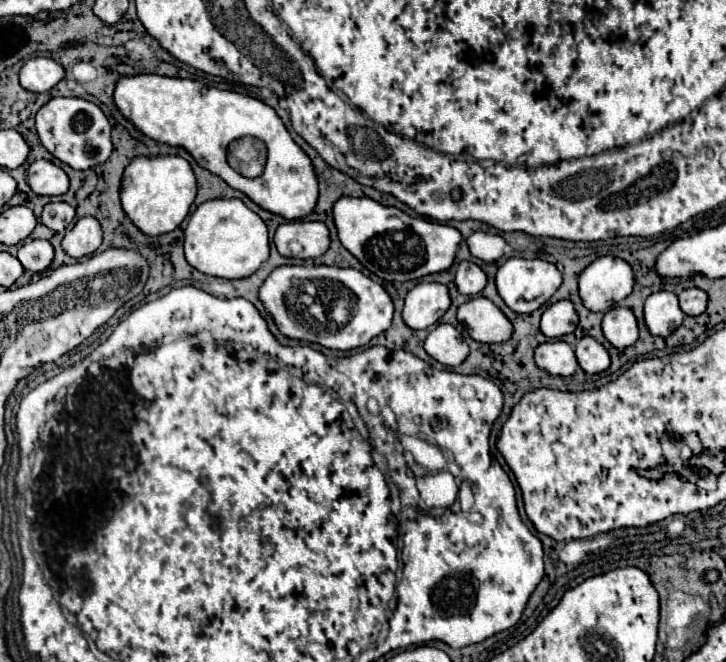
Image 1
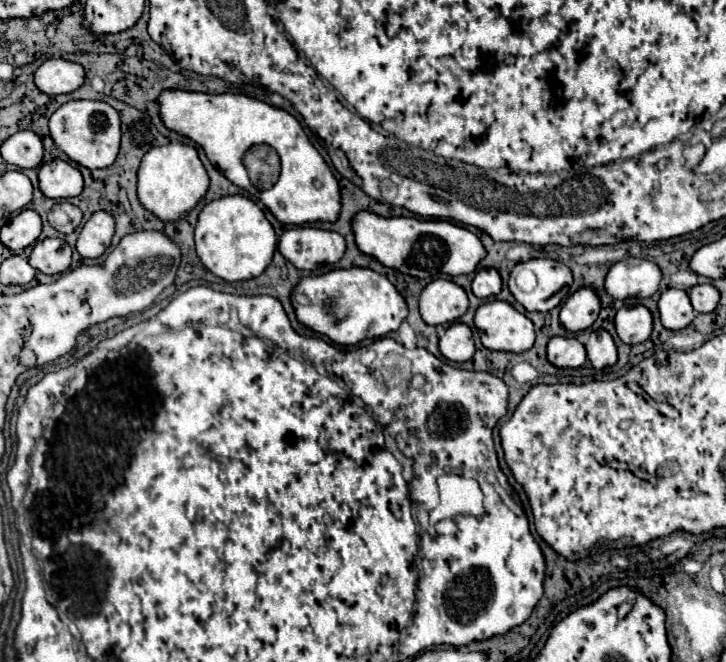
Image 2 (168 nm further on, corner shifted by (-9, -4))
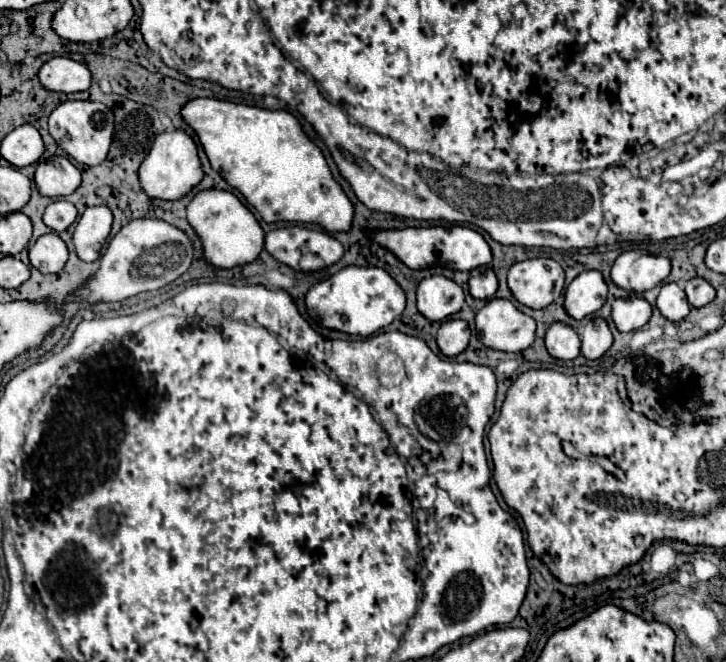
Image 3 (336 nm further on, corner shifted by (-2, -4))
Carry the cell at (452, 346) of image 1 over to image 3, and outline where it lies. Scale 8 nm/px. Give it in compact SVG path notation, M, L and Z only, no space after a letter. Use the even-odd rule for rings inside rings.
M449 319L439 327L437 345L447 357L459 355L469 345L469 325L463 319Z

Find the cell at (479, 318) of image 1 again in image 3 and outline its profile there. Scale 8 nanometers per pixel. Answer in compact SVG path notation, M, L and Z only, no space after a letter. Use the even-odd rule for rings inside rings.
M491 299L475 317L477 337L499 351L525 351L535 341L533 317L519 311L509 299Z

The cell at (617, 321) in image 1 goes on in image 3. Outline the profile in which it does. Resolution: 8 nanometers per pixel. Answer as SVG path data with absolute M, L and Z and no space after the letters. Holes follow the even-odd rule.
M643 297L615 299L613 303L613 321L619 331L641 329L651 317L651 305Z

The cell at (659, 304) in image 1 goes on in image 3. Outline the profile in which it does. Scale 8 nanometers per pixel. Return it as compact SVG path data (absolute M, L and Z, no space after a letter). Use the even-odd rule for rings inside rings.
M665 283L657 295L657 307L669 321L681 321L689 313L685 291L677 283Z

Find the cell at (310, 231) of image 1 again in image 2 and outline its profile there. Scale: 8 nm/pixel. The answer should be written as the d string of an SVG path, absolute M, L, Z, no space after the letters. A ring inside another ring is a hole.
M296 227L284 231L278 251L298 269L314 269L320 263L336 263L344 255L344 237L318 227Z

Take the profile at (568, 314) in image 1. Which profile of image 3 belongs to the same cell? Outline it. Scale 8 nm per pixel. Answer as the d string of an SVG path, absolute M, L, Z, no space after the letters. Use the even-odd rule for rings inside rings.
M597 269L583 271L565 289L565 309L575 319L583 319L601 309L605 299L607 299L607 283L601 271Z

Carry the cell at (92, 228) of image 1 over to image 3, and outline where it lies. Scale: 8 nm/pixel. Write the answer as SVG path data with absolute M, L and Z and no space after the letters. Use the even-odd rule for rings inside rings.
M95 205L85 209L73 233L73 243L79 259L91 263L101 257L101 249L111 233L111 223L113 215L107 205Z

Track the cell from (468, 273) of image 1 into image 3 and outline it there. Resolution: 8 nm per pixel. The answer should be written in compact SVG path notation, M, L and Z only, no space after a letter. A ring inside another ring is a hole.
M485 269L469 279L469 293L475 299L491 299L495 291L497 291L497 277L493 269Z

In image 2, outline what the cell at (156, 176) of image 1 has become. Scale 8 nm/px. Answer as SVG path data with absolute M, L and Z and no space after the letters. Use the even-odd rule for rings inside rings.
M170 143L162 147L152 147L140 163L138 169L138 199L150 213L156 213L162 221L178 223L182 221L206 195L208 191L208 173L198 159L198 153L192 145Z

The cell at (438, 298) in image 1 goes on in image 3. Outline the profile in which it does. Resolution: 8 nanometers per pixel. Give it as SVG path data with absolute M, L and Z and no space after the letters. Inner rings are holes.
M443 275L425 277L417 287L417 309L429 321L445 321L449 315L457 313L463 303L463 289Z

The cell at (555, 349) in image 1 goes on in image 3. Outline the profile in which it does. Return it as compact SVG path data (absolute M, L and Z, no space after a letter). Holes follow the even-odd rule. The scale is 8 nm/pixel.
M551 323L551 327L547 329L547 335L545 335L545 345L547 345L547 351L549 355L557 357L557 359L575 359L581 351L581 341L577 337L577 331L565 323Z

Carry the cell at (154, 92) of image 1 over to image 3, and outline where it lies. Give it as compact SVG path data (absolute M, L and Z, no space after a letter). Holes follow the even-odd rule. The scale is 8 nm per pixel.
M193 99L181 109L183 119L195 129L211 167L259 211L265 223L291 221L291 223L317 223L329 233L349 231L353 223L353 203L343 193L341 185L333 179L323 151L305 135L297 117L287 111L269 111L249 105L237 105L219 99Z

